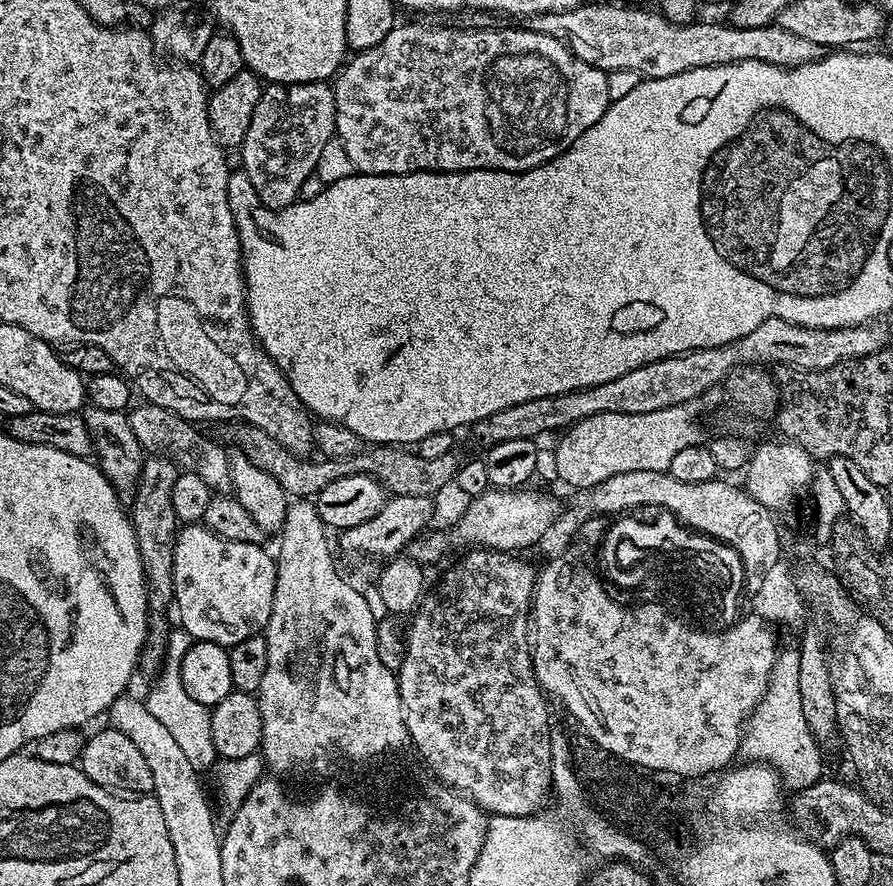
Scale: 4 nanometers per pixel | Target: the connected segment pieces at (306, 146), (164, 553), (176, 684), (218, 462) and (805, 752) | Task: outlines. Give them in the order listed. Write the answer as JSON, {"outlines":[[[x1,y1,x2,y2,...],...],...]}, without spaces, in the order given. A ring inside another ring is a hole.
{"outlines":[[[327,83,265,87,242,145,242,171,254,182,254,190,265,206,279,210,300,199,302,182,316,172,322,150,335,131,336,93]],[[150,456,141,463,140,476,134,490,134,504,130,506,130,519,142,558,144,576,148,582,148,604,153,612,169,608,175,599,173,592,173,546,180,523,174,514,174,485,179,476,179,467,167,457]],[[183,630,169,631,164,667,158,673,158,679,155,681,157,684,149,690,148,696,146,695,146,703,150,714,154,714,154,718,158,718,158,722,162,722,162,726,166,726,166,730,184,751,186,759,190,761,190,766,194,766,196,772,204,774,207,773,207,768,209,767,209,771,218,760,214,737,210,731,212,709,209,705,190,698,186,686,182,686,182,674,180,673,182,658,186,654,186,650,190,650,193,642,193,639]],[[147,402,138,404,127,415,130,429,134,432,134,436,136,436,145,453,172,454,170,452,180,452,177,456,174,456,175,463,183,471,198,474,198,478,202,478,202,482,206,482,206,486,212,489,213,493,224,494,233,487,230,462,228,461,229,449,226,450,222,445,216,444,213,446,212,452,184,452,187,448,192,448,196,444,196,432,192,429,195,427,189,421,182,419,178,414,174,414,162,406]],[[795,647,779,653,772,667,766,694,752,711,744,736,740,740,739,755,748,762,767,762,776,769,777,776,792,790,799,790,818,783,825,775,824,760,820,757,821,745,810,734,810,726,802,714,802,697,798,694,798,666,800,653]]]}

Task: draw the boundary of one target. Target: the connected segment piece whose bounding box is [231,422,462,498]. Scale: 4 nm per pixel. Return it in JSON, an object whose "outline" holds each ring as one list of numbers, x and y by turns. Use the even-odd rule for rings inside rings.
{"outline":[[236,422,231,428,235,447,248,456,250,462,258,466,258,470,266,470,266,474,270,474,270,478,274,478,274,482,278,482,278,486,282,486,282,490,292,498,316,498,324,487,330,486,330,482,347,476,372,476,393,496,411,494,418,497,435,497,436,492,442,491,448,483,451,485,455,481,462,465,462,460,456,457,455,451,442,454,442,458,422,458,419,451,394,444,369,447,354,458,308,460,312,458,286,450,282,442,274,442,274,438,270,438,270,434,266,434,266,430,258,426]]}

